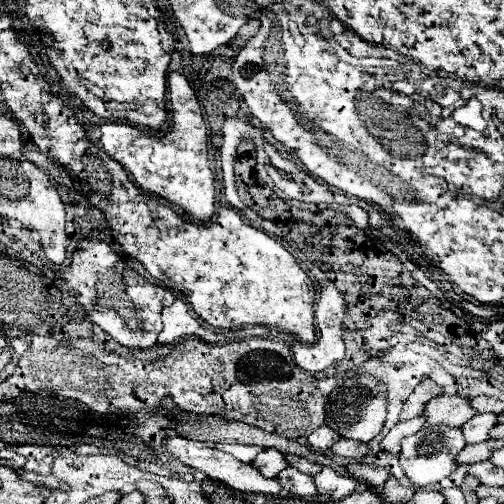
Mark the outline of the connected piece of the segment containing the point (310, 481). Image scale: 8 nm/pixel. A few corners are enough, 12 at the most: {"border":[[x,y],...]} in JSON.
{"border":[[294,467],[284,469],[280,485],[294,495],[316,495],[314,477]]}

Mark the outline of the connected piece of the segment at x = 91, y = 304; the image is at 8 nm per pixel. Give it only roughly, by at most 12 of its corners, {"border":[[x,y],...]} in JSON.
{"border":[[78,241],[60,269],[88,319],[118,343],[156,345],[176,297],[108,241]]}

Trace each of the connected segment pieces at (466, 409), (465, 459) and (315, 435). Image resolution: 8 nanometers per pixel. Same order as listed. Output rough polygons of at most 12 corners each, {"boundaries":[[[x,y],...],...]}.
{"boundaries":[[[460,395],[430,399],[430,425],[462,427],[476,409]],[[492,441],[466,445],[456,461],[470,463],[486,461],[494,451]],[[324,425],[308,435],[308,445],[326,453],[338,439]]]}

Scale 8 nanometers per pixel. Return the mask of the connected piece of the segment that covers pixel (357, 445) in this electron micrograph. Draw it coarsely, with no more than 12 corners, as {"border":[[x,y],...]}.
{"border":[[340,439],[332,447],[334,455],[362,459],[368,443]]}

